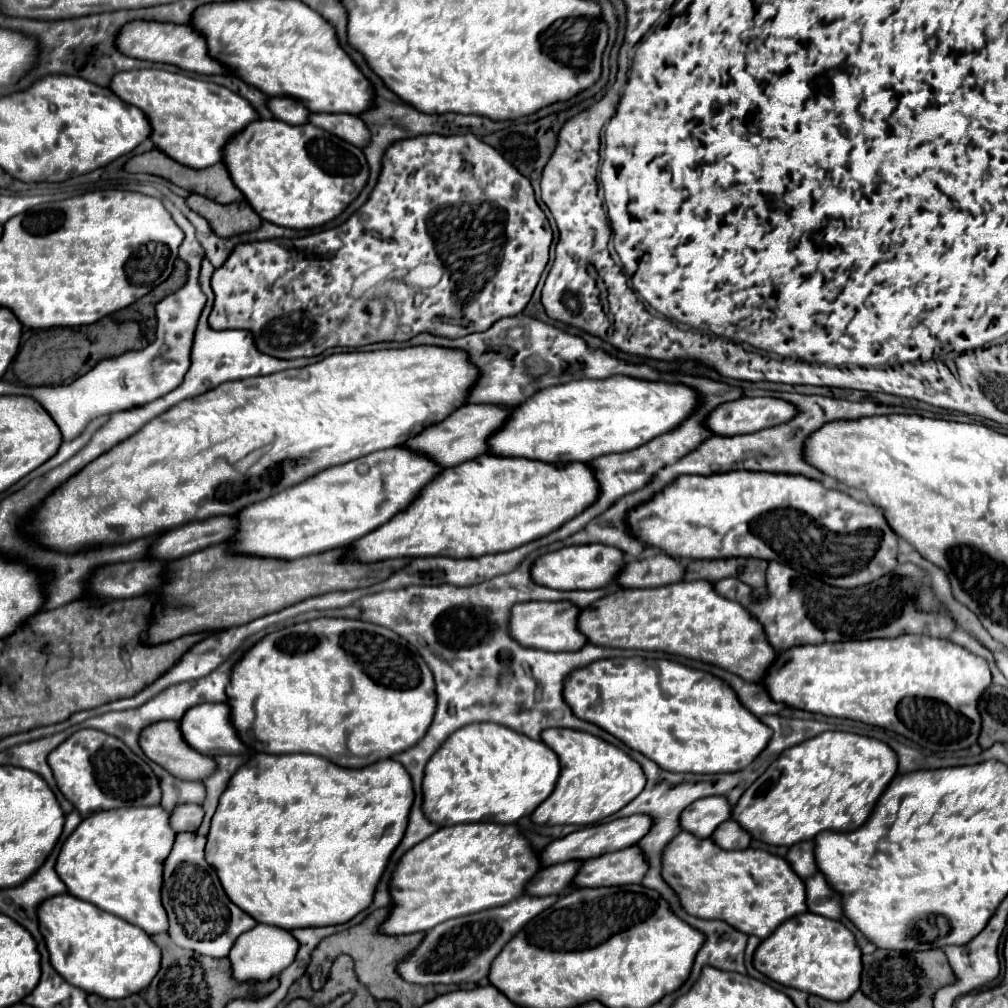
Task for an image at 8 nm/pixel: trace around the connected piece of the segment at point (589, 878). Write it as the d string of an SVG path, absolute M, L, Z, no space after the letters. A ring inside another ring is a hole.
M630 846L618 852L610 852L592 860L586 860L576 874L578 886L622 886L628 882L642 882L648 872L648 862L642 848Z

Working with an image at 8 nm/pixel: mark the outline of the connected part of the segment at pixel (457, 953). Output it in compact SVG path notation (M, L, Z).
M520 896L506 906L490 908L478 914L446 920L432 928L422 944L414 950L412 958L400 966L400 976L416 984L458 984L474 982L488 976L494 958L502 948L540 912L556 902L556 896Z

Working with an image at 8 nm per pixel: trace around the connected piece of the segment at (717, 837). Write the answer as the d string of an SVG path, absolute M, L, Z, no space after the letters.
M730 820L718 826L718 830L712 834L712 840L724 850L734 850L734 848L748 848L752 836L746 830L742 830L742 826L736 820Z

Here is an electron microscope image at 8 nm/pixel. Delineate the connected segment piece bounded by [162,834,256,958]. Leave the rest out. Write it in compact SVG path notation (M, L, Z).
M178 834L170 856L164 862L164 886L162 904L170 920L170 938L174 944L186 950L194 950L204 956L224 958L228 956L234 940L256 926L256 920L240 910L222 890L214 868L204 858L206 838L200 834Z

